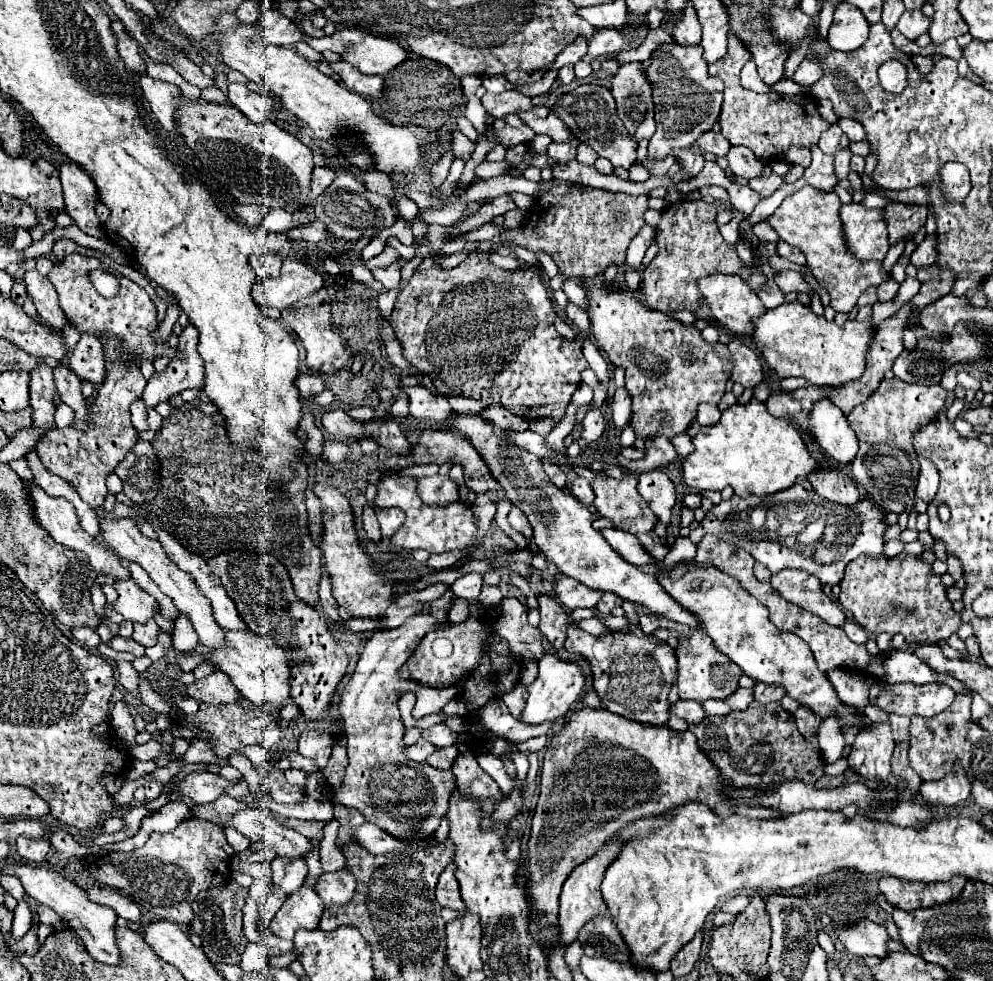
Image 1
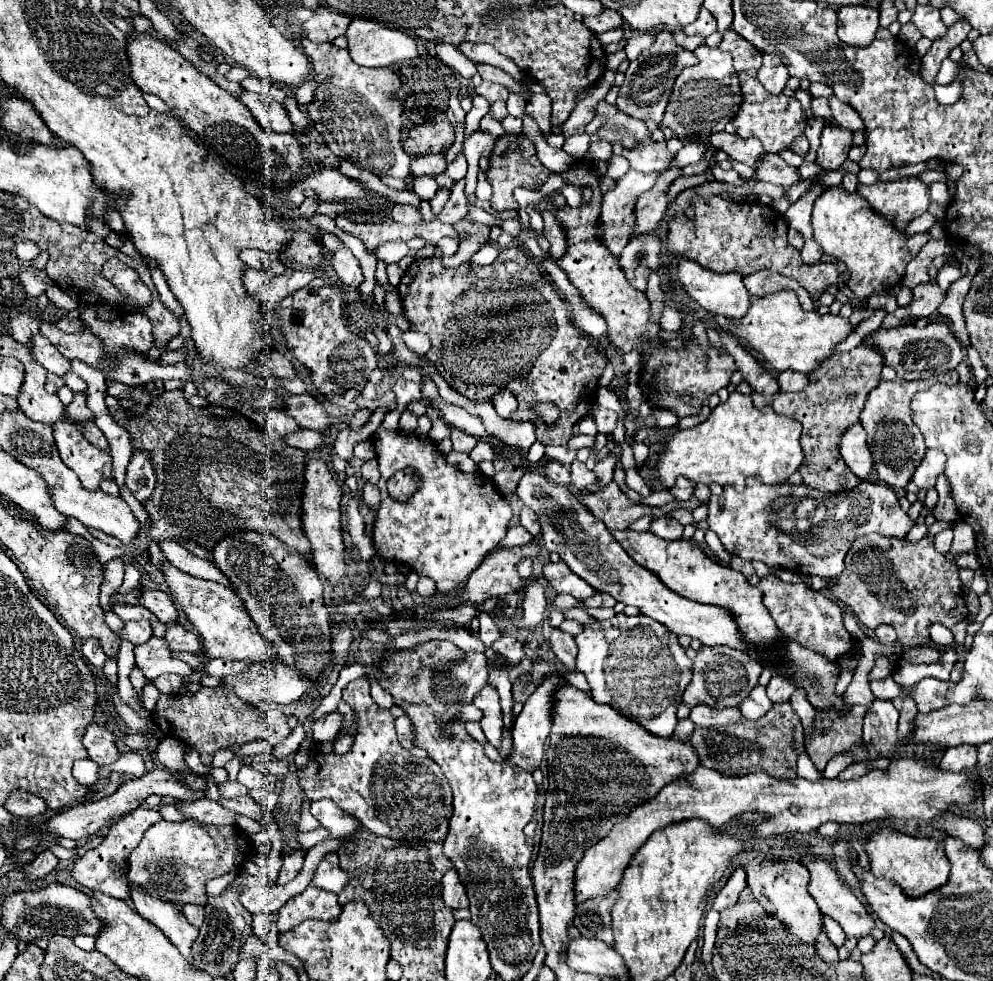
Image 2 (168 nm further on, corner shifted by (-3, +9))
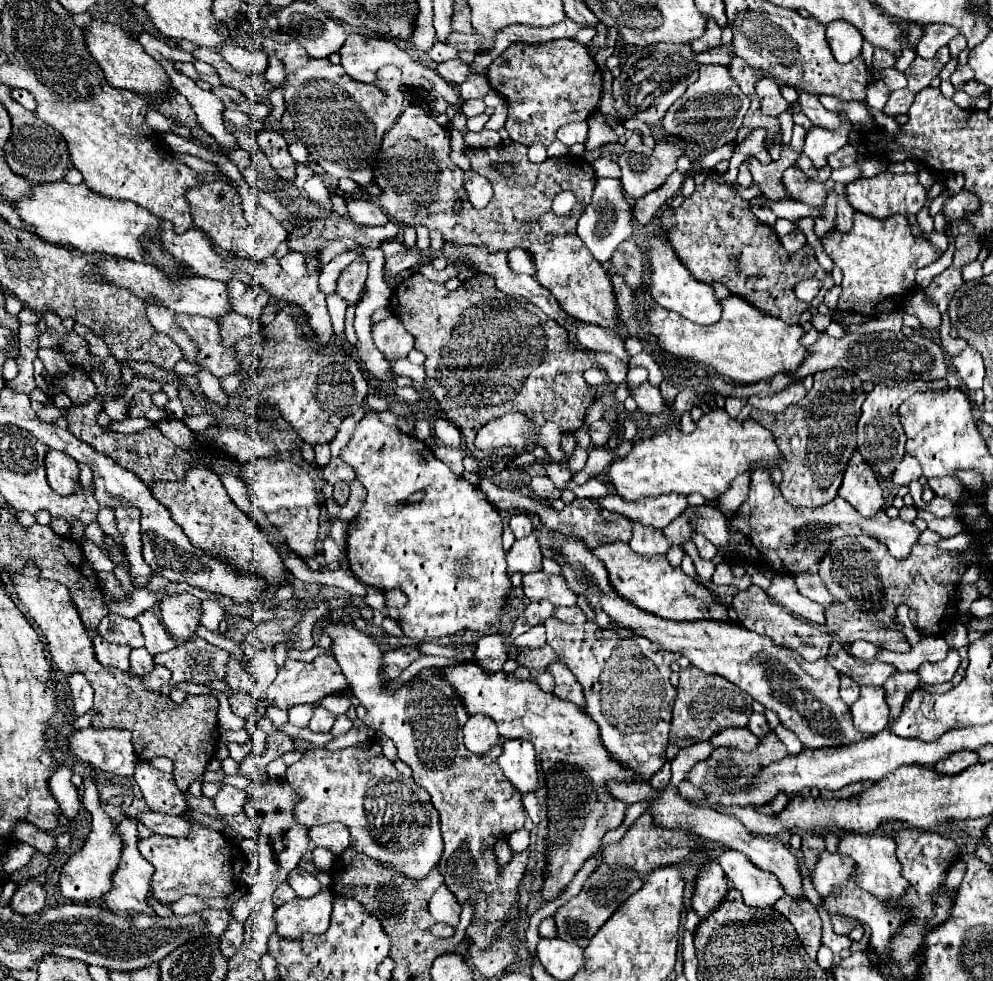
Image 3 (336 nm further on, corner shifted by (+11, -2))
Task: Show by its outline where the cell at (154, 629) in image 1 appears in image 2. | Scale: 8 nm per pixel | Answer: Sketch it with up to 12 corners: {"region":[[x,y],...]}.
{"region":[[129,621],[121,637],[133,645],[153,635],[149,621]]}

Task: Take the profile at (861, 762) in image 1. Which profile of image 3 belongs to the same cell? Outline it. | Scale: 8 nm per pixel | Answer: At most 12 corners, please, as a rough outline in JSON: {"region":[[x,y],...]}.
{"region":[[861,688],[851,706],[853,726],[873,734],[887,728],[883,688]]}

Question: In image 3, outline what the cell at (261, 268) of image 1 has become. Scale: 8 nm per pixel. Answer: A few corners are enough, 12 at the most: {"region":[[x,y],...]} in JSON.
{"region":[[235,278],[229,286],[233,310],[259,320],[269,292]]}

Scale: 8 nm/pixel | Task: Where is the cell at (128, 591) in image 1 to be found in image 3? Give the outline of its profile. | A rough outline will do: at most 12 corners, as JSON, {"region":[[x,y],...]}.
{"region":[[151,610],[139,614],[149,654],[177,646]]}

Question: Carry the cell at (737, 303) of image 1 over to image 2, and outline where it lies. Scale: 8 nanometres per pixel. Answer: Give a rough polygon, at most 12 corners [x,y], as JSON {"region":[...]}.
{"region":[[681,257],[677,277],[711,313],[741,319],[751,305],[739,273]]}

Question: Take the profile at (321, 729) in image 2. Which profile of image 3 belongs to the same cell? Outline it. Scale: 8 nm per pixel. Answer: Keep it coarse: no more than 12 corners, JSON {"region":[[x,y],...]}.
{"region":[[317,706],[309,728],[313,732],[329,732],[335,716]]}

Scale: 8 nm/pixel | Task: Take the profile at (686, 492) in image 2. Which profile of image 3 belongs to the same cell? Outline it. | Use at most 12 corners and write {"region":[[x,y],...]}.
{"region":[[617,494],[603,508],[643,526],[665,528],[687,506],[685,496],[665,494],[627,502]]}

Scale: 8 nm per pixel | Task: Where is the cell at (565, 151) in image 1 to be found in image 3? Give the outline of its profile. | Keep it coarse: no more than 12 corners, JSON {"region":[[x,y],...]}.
{"region":[[571,122],[557,130],[557,140],[571,146],[585,142],[587,122]]}

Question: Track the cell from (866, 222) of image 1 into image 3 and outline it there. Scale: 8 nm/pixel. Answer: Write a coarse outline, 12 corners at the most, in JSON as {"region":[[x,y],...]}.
{"region":[[917,174],[847,184],[849,204],[873,218],[917,216],[927,190]]}

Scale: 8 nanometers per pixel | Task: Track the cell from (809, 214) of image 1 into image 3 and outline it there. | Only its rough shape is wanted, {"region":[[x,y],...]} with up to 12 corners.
{"region":[[855,212],[819,240],[839,310],[875,316],[941,256],[905,216]]}

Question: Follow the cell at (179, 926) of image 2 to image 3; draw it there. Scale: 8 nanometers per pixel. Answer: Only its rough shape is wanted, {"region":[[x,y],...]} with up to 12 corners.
{"region":[[123,818],[125,840],[107,908],[123,918],[157,916],[147,904],[153,864],[137,850],[137,820]]}

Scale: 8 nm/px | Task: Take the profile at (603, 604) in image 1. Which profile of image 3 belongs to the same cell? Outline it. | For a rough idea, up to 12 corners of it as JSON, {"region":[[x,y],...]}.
{"region":[[579,606],[555,608],[555,616],[567,624],[585,624]]}

